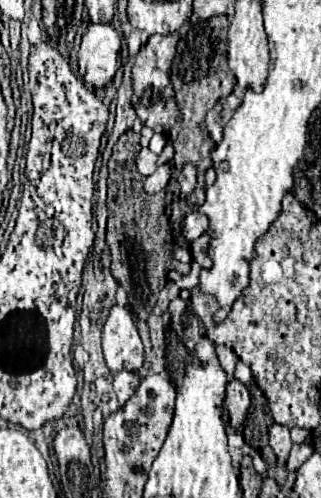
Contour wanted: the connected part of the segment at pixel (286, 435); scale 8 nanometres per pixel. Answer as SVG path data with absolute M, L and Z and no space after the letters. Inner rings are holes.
M274 424L274 426L270 428L270 446L272 446L274 454L278 456L278 462L286 464L288 454L290 454L290 448L292 448L290 432L288 432L288 428L286 428L286 426Z

